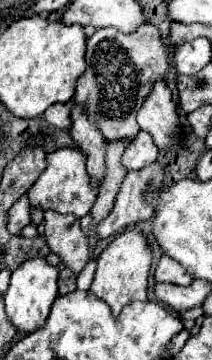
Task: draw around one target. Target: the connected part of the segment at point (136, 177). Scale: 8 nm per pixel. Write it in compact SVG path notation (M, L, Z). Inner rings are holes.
M152 163L140 171L128 171L116 195L110 215L94 227L98 239L108 239L124 231L126 227L132 227L140 221L148 221L152 217L152 207L144 203L142 195L160 189L162 181L164 171L158 163Z

